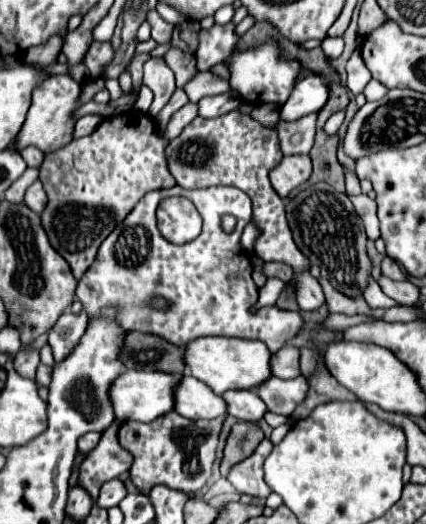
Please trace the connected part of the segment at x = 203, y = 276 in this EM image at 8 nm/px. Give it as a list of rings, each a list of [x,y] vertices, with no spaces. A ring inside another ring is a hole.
[[[173,186],[169,190],[149,192],[125,222],[103,240],[95,262],[79,280],[77,298],[89,318],[97,318],[107,306],[115,306],[119,310],[115,318],[119,326],[125,330],[157,334],[175,346],[185,346],[201,336],[231,336],[263,340],[271,352],[277,352],[297,334],[303,320],[297,312],[281,310],[277,306],[265,306],[257,314],[249,312],[259,298],[259,288],[251,278],[251,260],[241,248],[241,234],[247,222],[251,222],[251,198],[231,186],[211,186],[203,190],[183,190],[181,186]],[[167,196],[189,198],[199,210],[203,232],[193,242],[175,246],[159,234],[155,210],[161,198]],[[225,214],[237,218],[233,234],[221,230],[221,216]],[[153,298],[163,298],[169,306],[165,310],[147,306]]]

